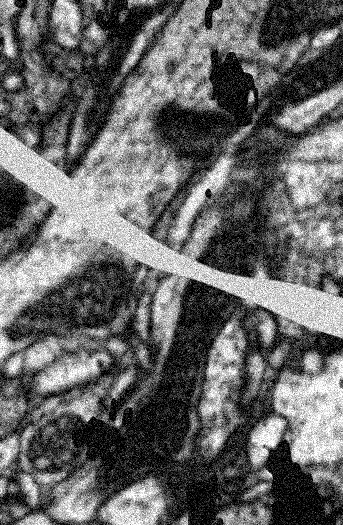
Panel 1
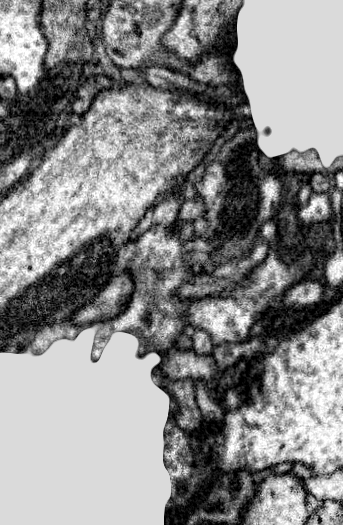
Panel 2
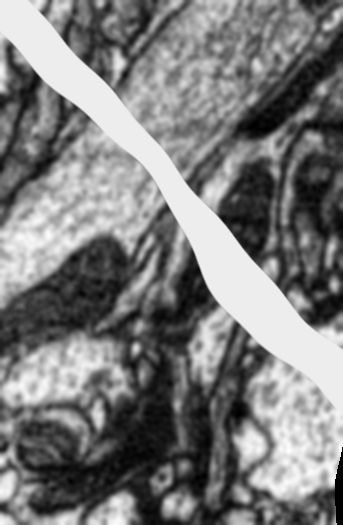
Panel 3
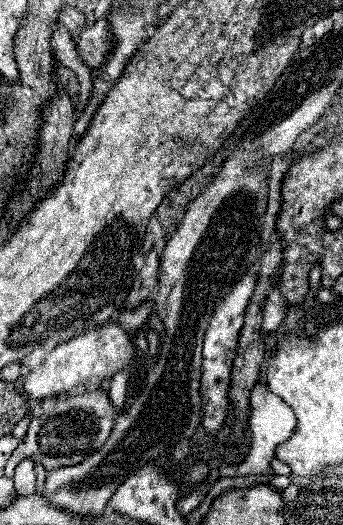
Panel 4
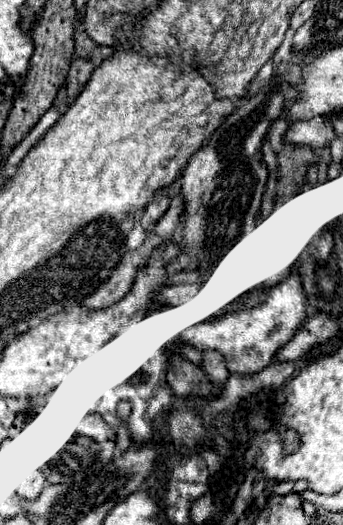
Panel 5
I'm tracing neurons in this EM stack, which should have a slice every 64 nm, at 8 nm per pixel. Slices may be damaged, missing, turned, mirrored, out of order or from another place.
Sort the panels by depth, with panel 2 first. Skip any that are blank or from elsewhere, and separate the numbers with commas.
2, 5, 3, 4, 1

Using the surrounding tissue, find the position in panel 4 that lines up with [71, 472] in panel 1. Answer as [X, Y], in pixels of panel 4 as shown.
[85, 454]

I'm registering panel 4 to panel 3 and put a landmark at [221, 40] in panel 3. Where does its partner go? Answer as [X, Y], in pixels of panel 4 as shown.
[189, 68]

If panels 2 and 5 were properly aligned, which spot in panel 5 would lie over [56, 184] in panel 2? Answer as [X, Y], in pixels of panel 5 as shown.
[48, 172]

